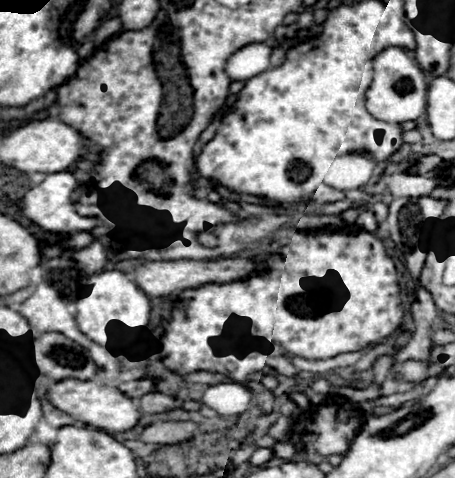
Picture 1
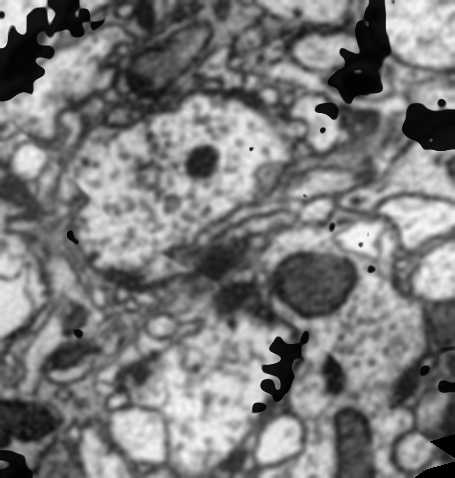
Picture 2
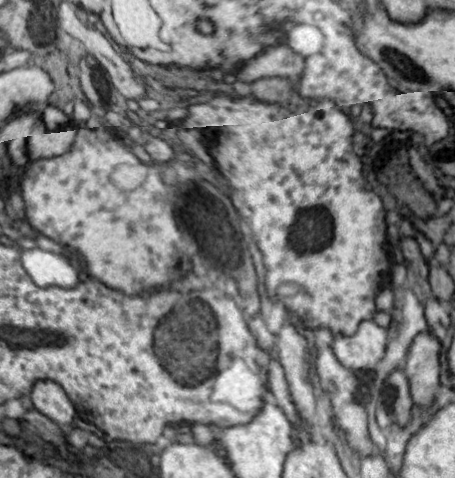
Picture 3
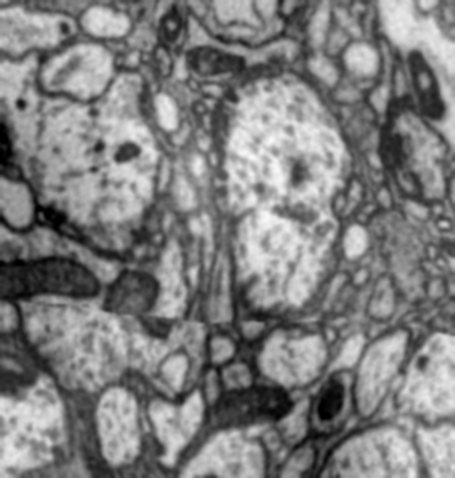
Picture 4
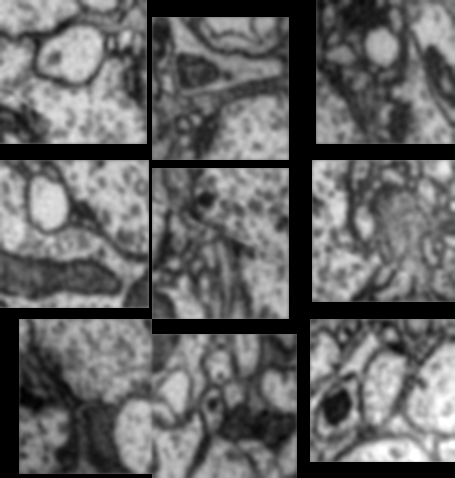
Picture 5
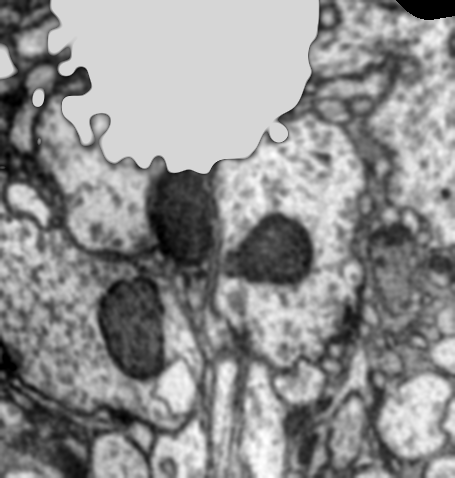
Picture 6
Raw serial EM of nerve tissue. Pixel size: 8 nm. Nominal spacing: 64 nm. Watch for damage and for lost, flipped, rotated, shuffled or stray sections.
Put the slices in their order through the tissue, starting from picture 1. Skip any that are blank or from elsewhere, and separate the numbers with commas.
1, 4, 5, 2, 3, 6

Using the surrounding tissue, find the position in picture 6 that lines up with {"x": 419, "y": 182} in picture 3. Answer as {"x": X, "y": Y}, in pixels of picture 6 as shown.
{"x": 409, "y": 280}

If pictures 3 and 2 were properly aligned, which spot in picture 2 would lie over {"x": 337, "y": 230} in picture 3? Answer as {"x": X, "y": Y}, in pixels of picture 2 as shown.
{"x": 207, "y": 139}

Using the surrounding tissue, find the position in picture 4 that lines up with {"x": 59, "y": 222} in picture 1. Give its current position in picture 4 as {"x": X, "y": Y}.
{"x": 197, "y": 408}

